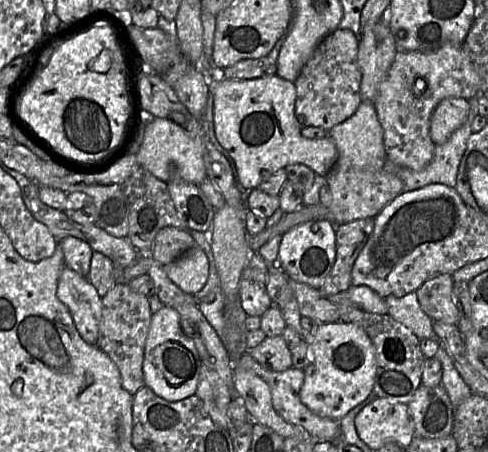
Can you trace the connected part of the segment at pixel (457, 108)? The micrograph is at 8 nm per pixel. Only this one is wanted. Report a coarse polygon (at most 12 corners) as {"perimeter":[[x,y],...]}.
{"perimeter":[[443,99],[430,119],[430,137],[444,144],[469,114],[469,101]]}

